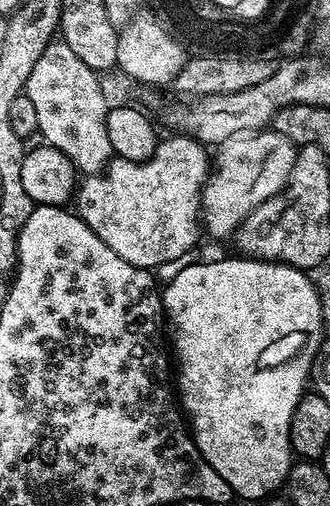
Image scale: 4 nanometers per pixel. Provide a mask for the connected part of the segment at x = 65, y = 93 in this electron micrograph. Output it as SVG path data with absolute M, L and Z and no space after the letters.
M53 40L35 60L31 76L25 82L24 94L35 104L40 137L67 156L82 175L100 174L114 157L107 134L110 103L105 103L98 71L92 70L63 40Z

